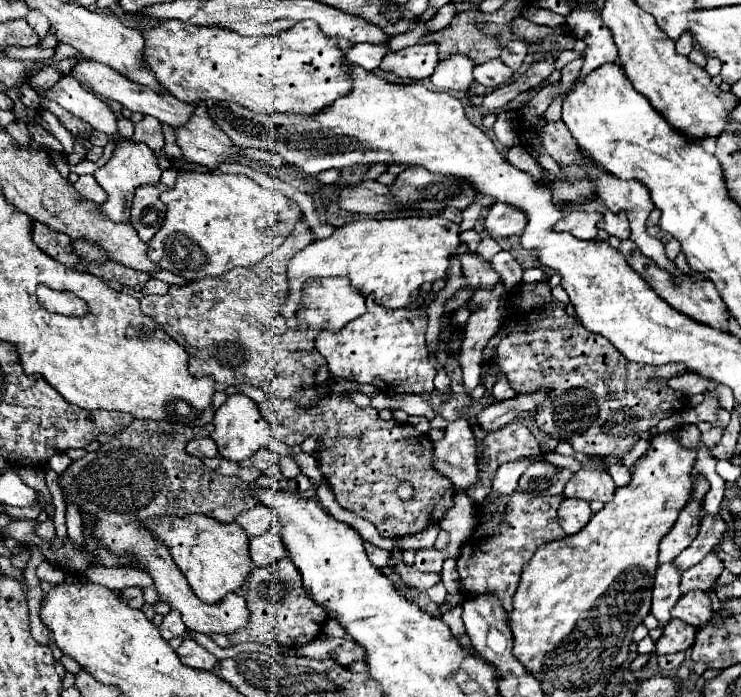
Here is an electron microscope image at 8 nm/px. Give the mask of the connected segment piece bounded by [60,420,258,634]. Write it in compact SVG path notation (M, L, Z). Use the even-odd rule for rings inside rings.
M134 420L108 444L102 444L96 452L90 452L80 460L74 460L60 476L60 486L66 500L76 500L82 512L90 512L96 518L94 536L100 538L100 542L120 556L134 556L144 566L144 570L154 578L160 600L168 602L182 614L186 628L202 634L232 634L242 628L250 616L244 596L232 592L216 604L206 604L196 598L188 588L184 574L180 574L176 564L172 564L168 548L140 526L142 520L152 516L188 514L210 514L210 518L218 522L232 522L242 510L250 510L258 504L258 500L250 496L250 486L246 482L222 476L206 468L200 458L186 452L190 440L210 434L210 424L186 426L166 420Z

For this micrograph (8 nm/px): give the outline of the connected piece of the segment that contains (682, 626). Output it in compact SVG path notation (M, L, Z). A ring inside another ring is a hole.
M672 618L668 626L664 628L660 640L656 642L658 654L672 654L672 652L684 652L694 644L696 638L696 628L690 624Z

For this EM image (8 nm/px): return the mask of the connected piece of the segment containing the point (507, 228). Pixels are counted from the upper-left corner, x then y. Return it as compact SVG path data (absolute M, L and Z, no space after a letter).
M496 202L488 210L488 216L484 218L486 232L492 238L498 238L498 236L506 236L506 238L508 236L522 236L526 224L528 224L526 214L520 208L514 208L514 206L504 204L504 202Z

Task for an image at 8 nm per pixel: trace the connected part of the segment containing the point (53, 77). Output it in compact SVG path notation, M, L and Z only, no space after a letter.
M42 68L38 74L30 78L30 88L36 92L44 92L52 88L52 84L56 84L58 80L60 80L60 74L54 68Z

